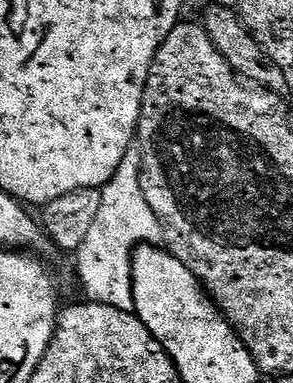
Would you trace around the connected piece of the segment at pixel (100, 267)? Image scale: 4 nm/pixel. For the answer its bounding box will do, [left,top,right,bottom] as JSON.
[76,148,162,313]

